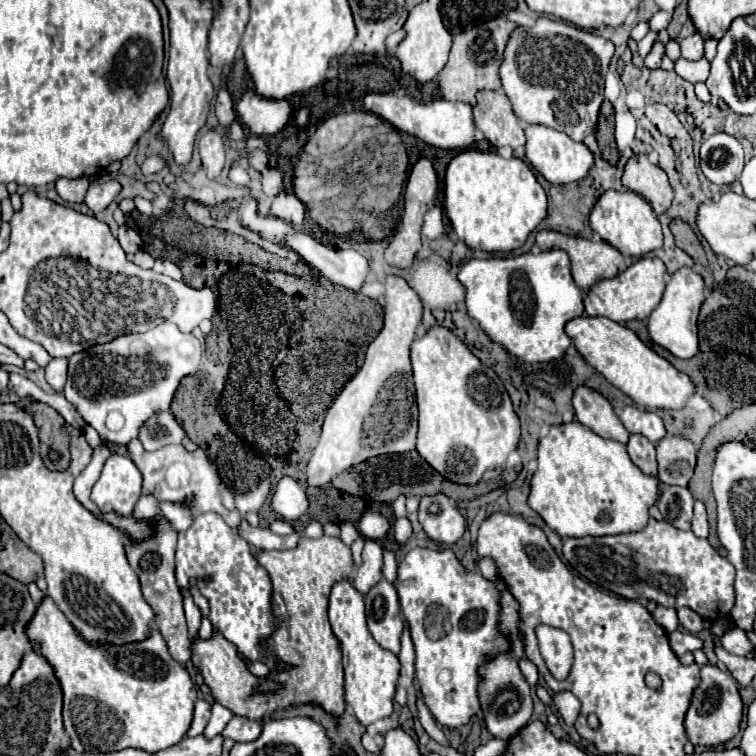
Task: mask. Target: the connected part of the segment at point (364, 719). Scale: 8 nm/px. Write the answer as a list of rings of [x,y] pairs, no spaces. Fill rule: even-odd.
[[[338,581],[330,593],[330,625],[334,635],[340,639],[342,653],[344,653],[344,679],[346,679],[346,703],[354,711],[356,719],[368,727],[370,723],[390,717],[394,691],[398,685],[400,675],[400,661],[394,653],[380,649],[374,637],[366,627],[364,615],[364,597],[354,589],[350,581]]]

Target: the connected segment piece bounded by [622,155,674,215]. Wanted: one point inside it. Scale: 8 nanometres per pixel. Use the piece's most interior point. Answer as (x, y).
(640, 176)

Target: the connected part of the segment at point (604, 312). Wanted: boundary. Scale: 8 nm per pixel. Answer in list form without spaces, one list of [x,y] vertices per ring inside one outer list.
[[[642,257],[632,267],[628,267],[624,273],[620,273],[620,277],[600,281],[584,295],[586,315],[608,317],[616,323],[626,323],[632,319],[648,319],[662,299],[662,293],[666,287],[664,275],[666,275],[666,267],[658,257]]]

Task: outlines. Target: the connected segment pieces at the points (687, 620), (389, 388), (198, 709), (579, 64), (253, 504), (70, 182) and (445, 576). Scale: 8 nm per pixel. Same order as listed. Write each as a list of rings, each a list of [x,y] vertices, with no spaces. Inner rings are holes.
[[[680,607],[680,609],[678,609],[678,619],[680,619],[680,625],[682,625],[684,629],[688,629],[690,633],[702,631],[702,617],[700,617],[696,611],[692,611],[692,609],[688,609],[688,607]]]
[[[402,277],[386,279],[384,327],[368,345],[366,361],[326,413],[320,441],[308,461],[308,485],[324,487],[338,473],[384,453],[408,453],[416,447],[418,407],[412,383],[410,345],[422,319],[422,301]]]
[[[198,699],[198,701],[196,701],[196,707],[194,707],[192,729],[188,729],[188,735],[194,737],[196,733],[202,733],[204,727],[208,725],[208,719],[210,719],[210,703],[204,701],[204,699]]]
[[[542,17],[534,27],[518,27],[516,33],[512,33],[504,53],[504,63],[500,67],[502,89],[508,95],[512,109],[524,127],[546,125],[556,131],[564,131],[574,141],[584,141],[586,135],[596,133],[598,111],[604,101],[602,71],[608,69],[612,55],[614,55],[614,45],[608,39],[578,29],[564,21],[550,21]]]
[[[268,478],[261,479],[258,486],[249,492],[235,495],[235,506],[238,512],[244,516],[246,513],[258,512],[269,500],[271,482]]]
[[[80,177],[80,179],[60,179],[60,181],[56,181],[58,195],[64,201],[72,201],[72,203],[82,203],[88,187],[90,187],[90,181],[86,177]]]
[[[422,547],[412,549],[398,565],[398,579],[394,587],[400,597],[402,615],[410,625],[410,633],[416,649],[416,681],[420,685],[420,693],[426,707],[430,709],[434,719],[448,729],[466,725],[480,709],[480,699],[476,689],[482,677],[478,675],[478,669],[488,661],[492,661],[496,655],[510,651],[508,639],[498,631],[498,615],[500,615],[498,587],[486,577],[482,577],[482,573],[466,571],[450,549],[434,551]],[[444,613],[448,613],[448,625],[452,625],[448,633],[444,633],[444,625],[442,625]]]

